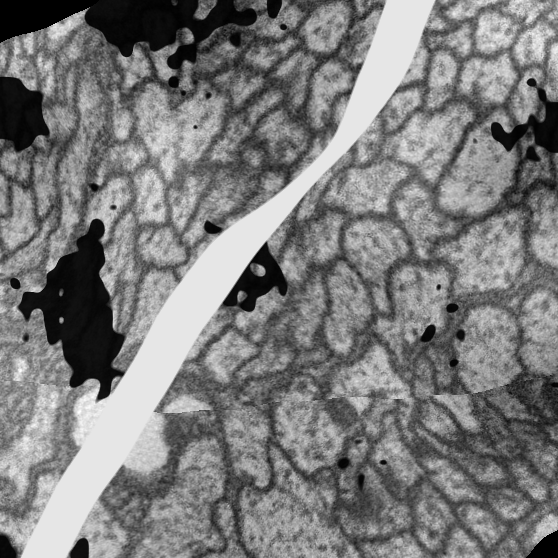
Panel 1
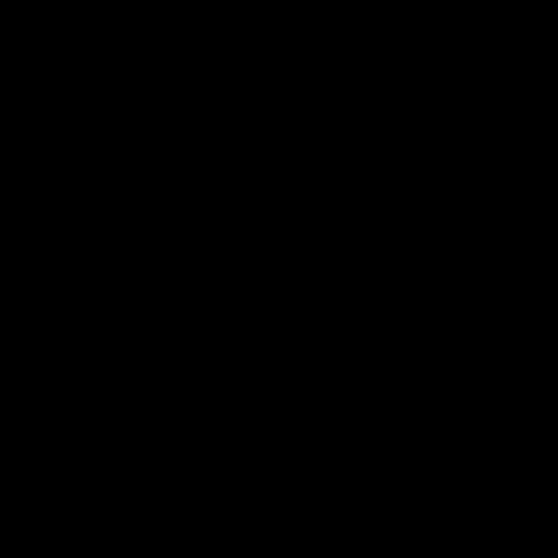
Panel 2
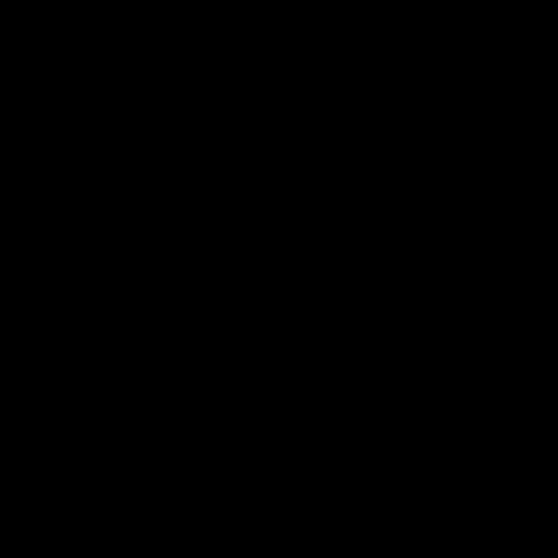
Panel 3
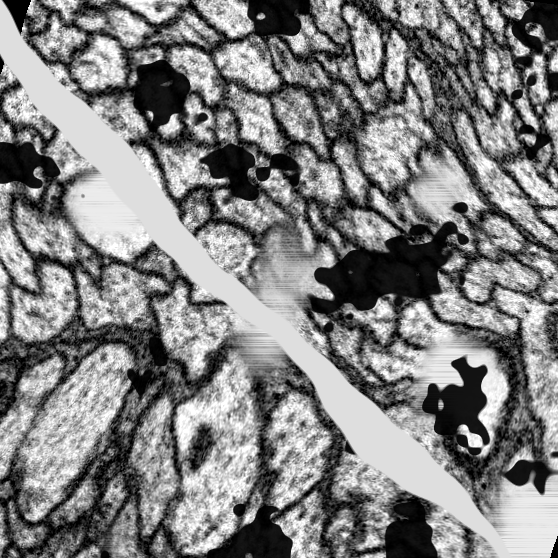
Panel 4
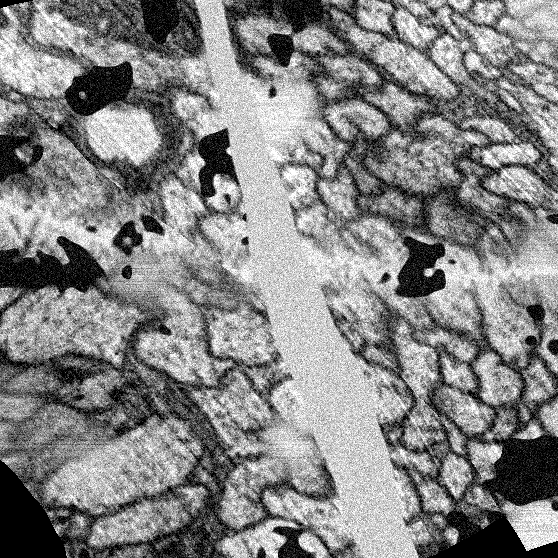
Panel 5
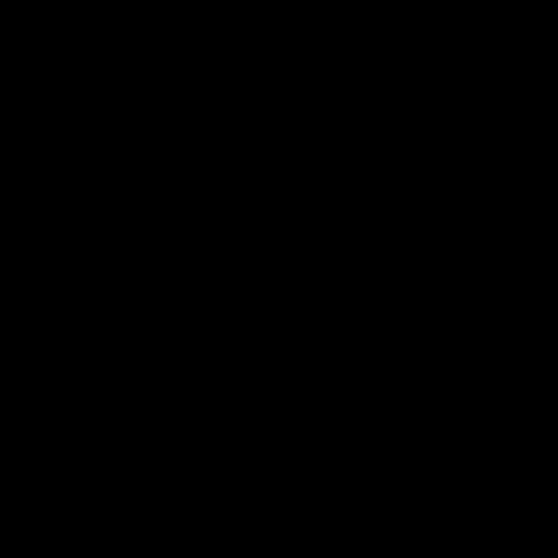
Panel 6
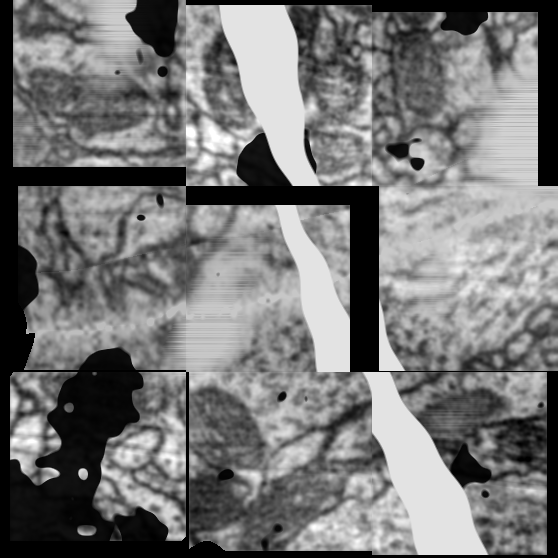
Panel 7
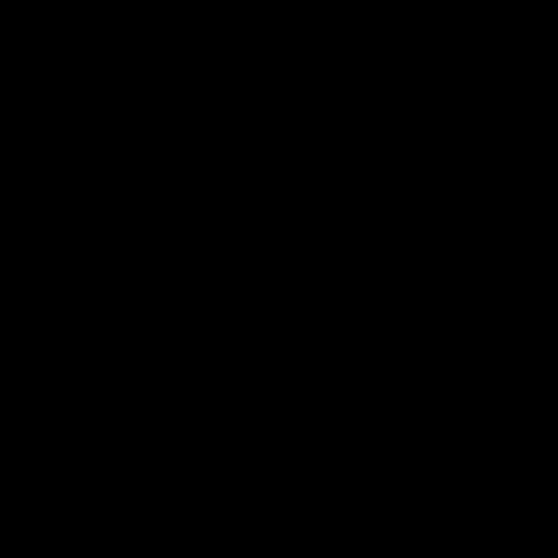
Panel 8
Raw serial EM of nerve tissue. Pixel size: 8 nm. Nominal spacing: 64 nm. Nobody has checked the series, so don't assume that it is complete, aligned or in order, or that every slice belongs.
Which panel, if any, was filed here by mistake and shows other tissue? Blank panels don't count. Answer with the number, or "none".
7

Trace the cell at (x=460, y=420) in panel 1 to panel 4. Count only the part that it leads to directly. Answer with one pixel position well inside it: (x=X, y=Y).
(x=74, y=427)

